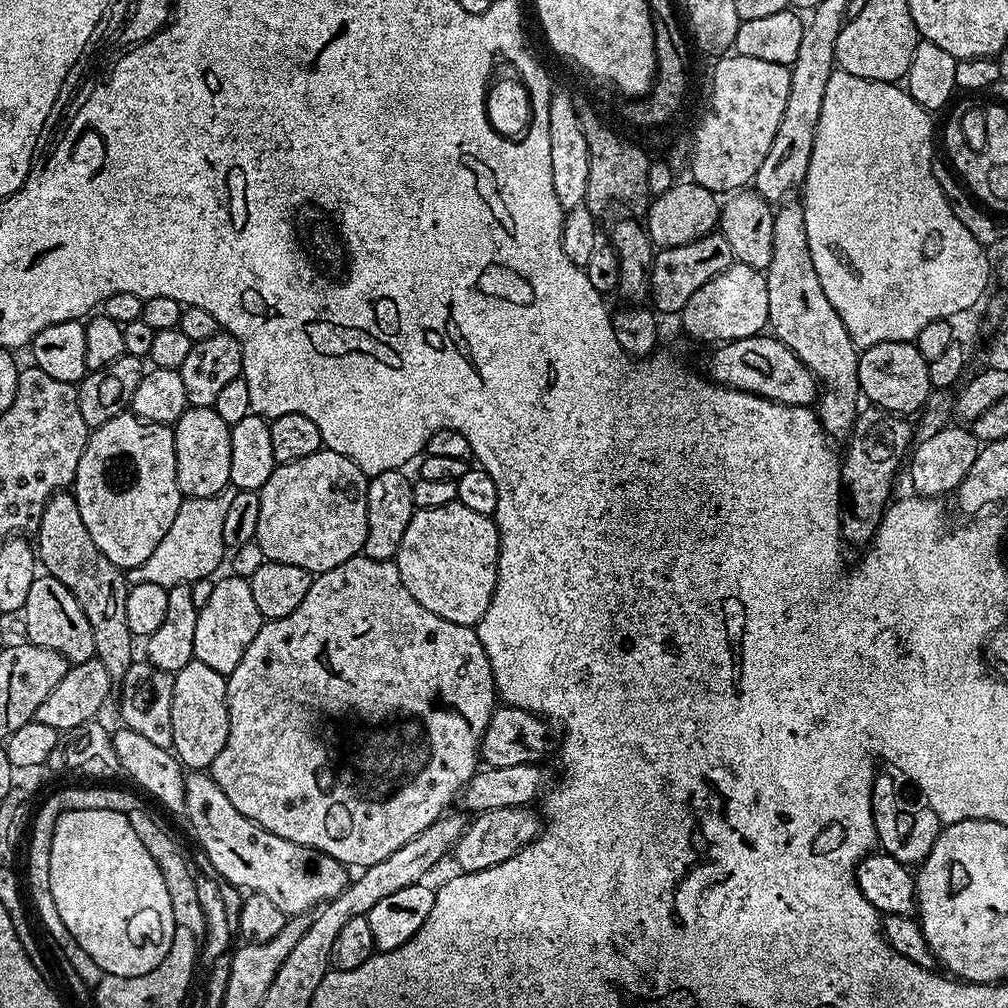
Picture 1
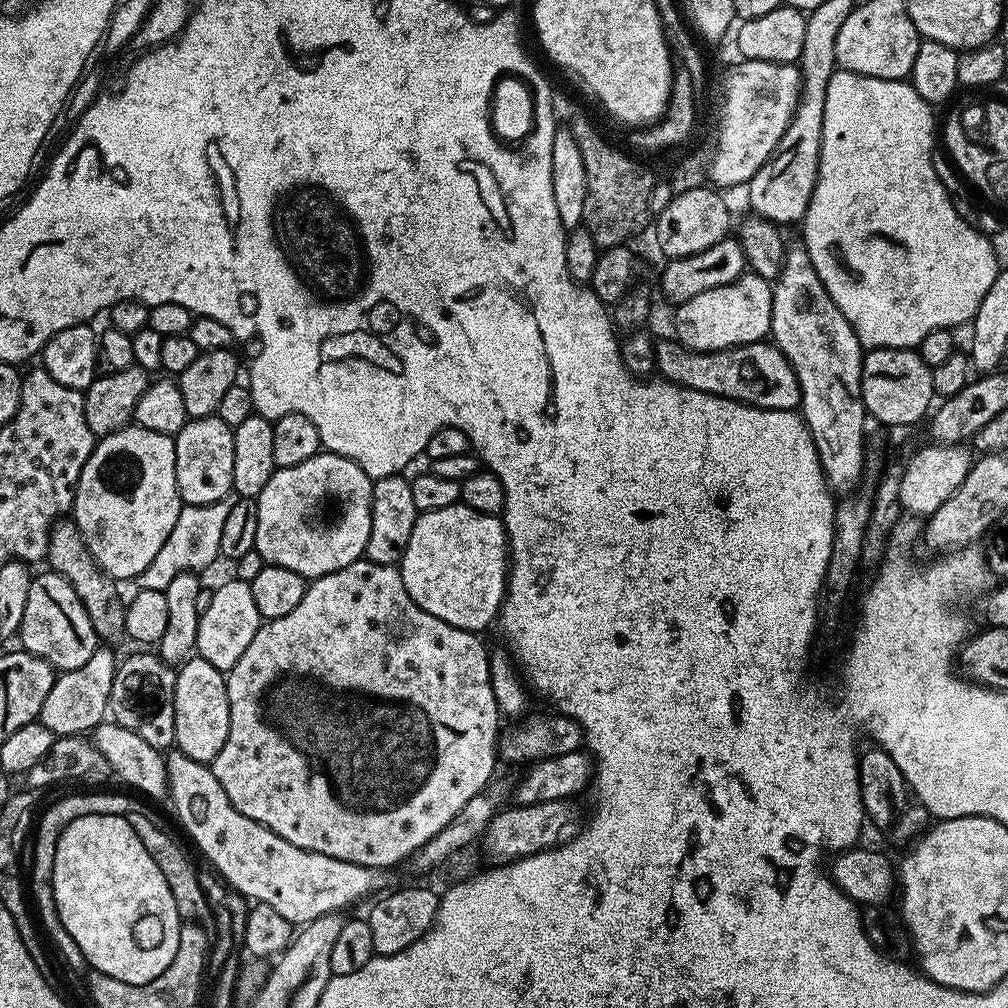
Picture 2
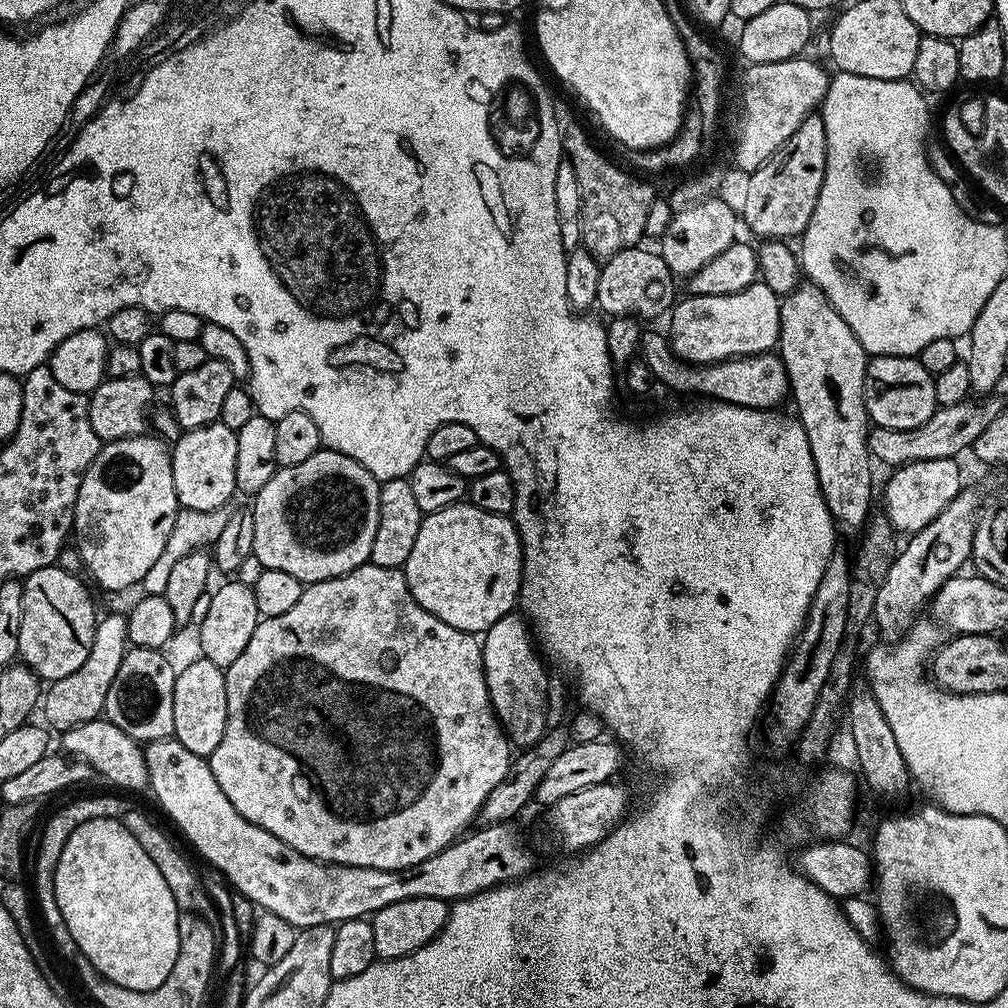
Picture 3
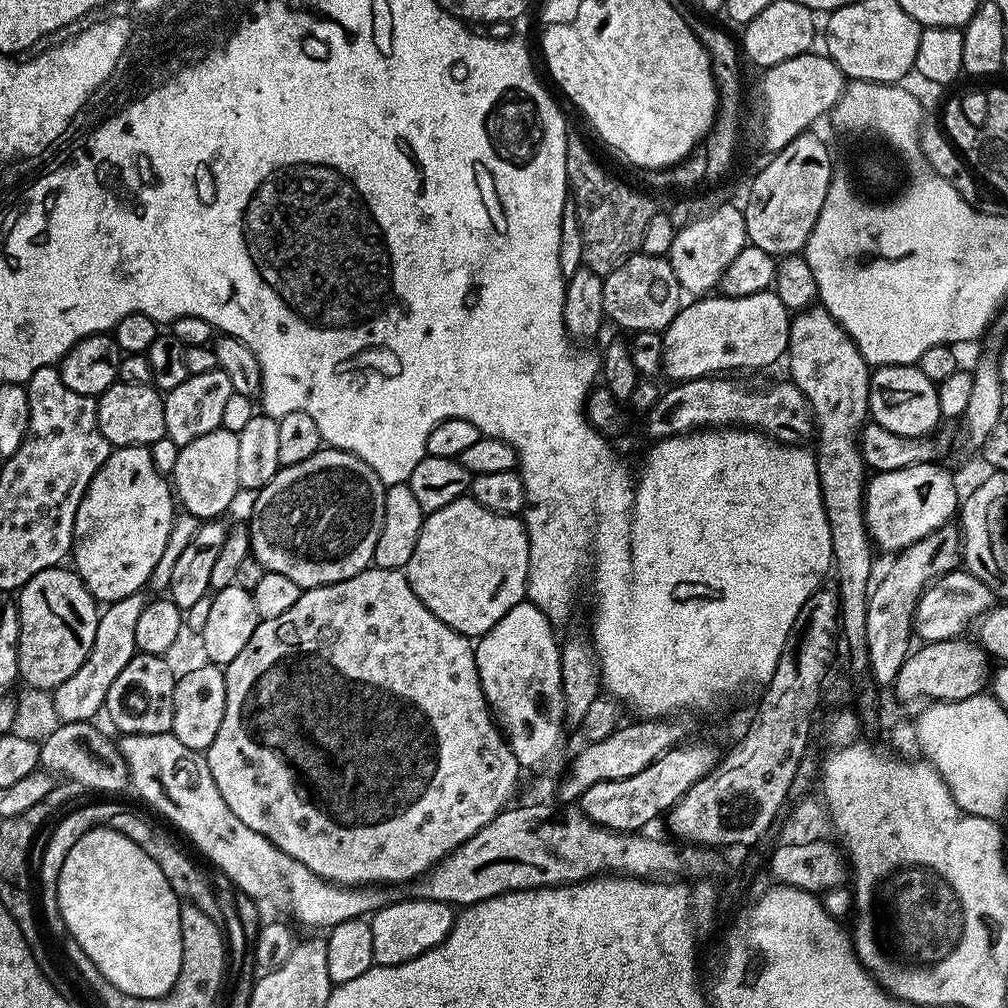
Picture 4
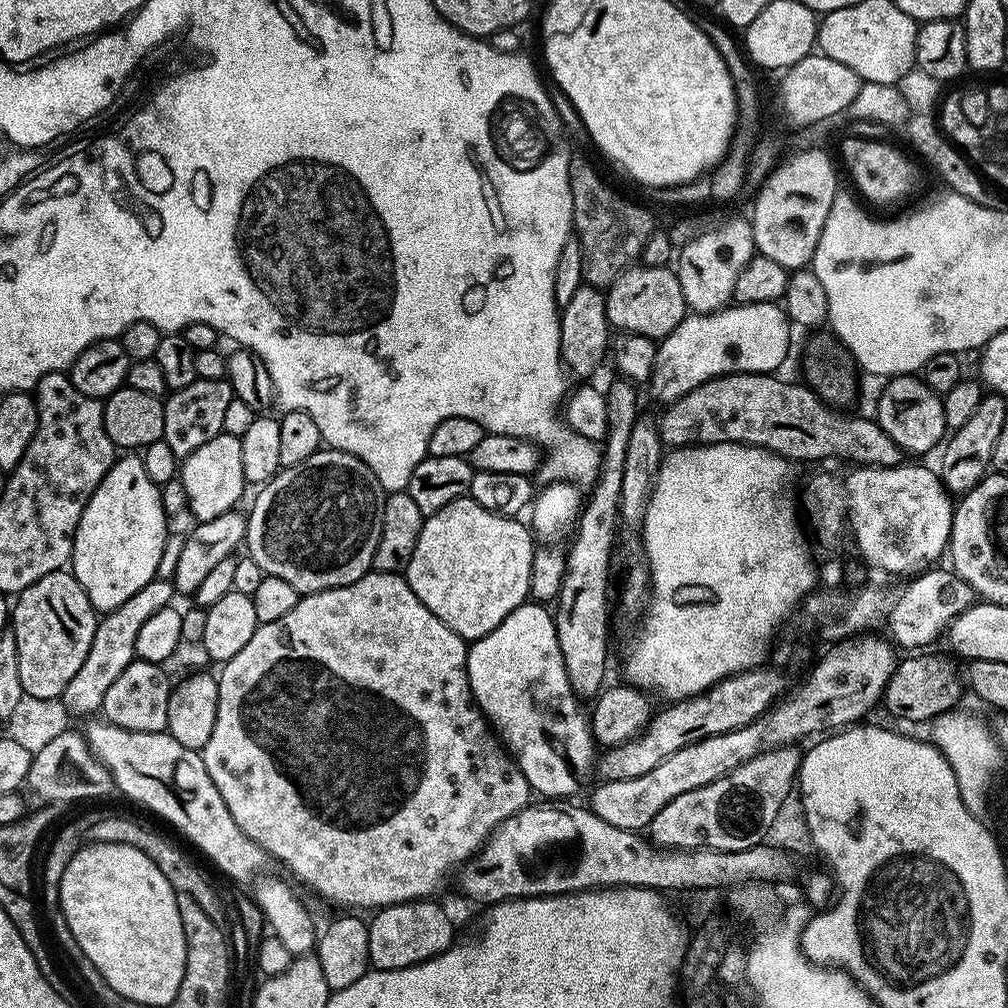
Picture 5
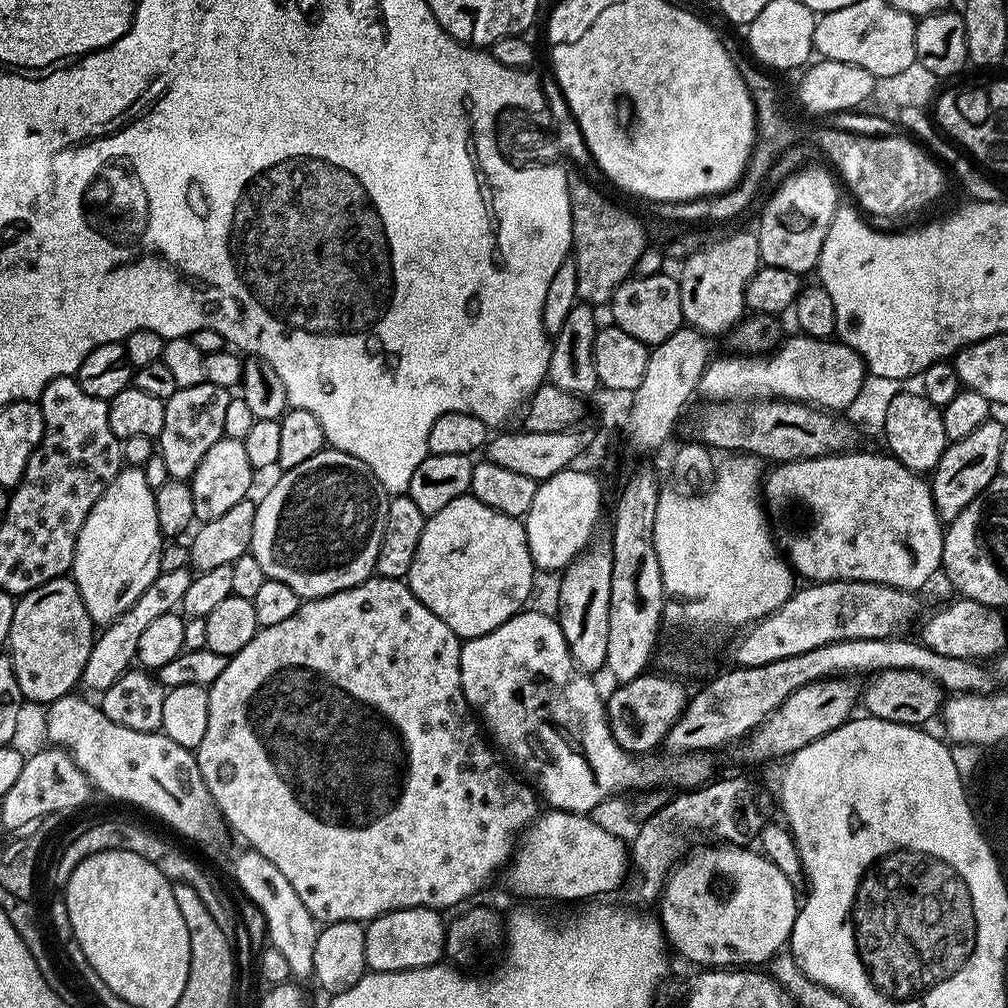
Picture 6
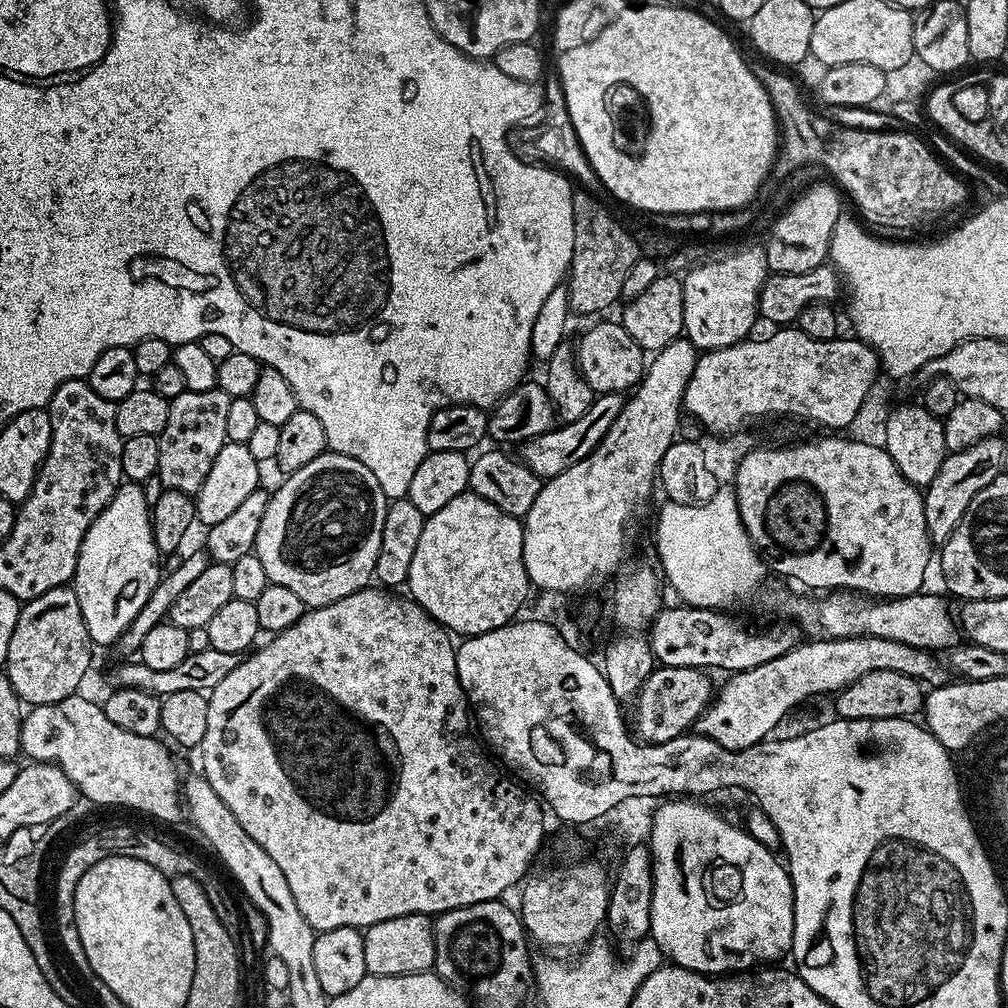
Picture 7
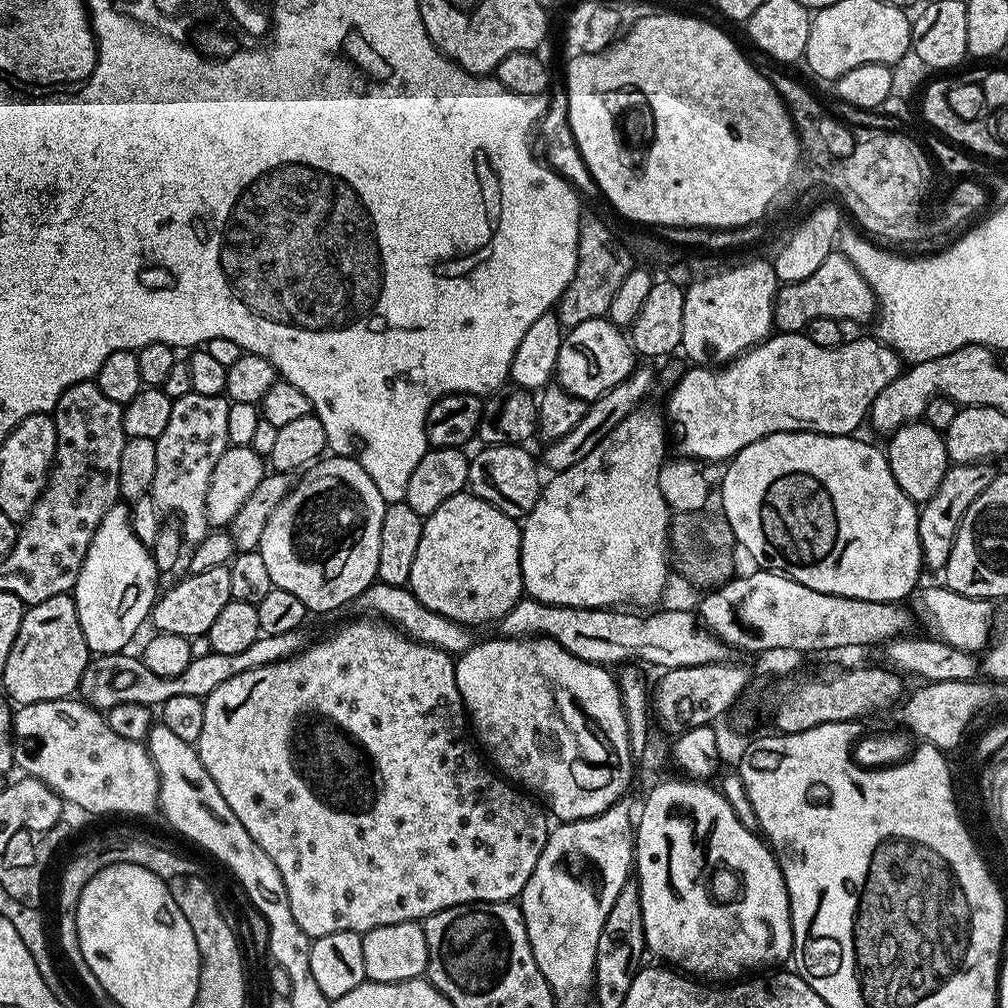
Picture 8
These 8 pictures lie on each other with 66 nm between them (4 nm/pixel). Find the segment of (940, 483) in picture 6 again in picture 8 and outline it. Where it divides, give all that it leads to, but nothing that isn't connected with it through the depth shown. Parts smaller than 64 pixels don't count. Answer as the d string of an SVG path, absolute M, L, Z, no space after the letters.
M988 462L978 464L952 464L946 470L942 478L942 486L929 500L923 501L919 509L918 518L918 542L920 543L920 553L924 556L924 564L927 567L943 570L948 565L950 550L954 550L954 538L958 534L958 526L970 510L970 502L990 486L997 476L997 469L992 469L993 465Z

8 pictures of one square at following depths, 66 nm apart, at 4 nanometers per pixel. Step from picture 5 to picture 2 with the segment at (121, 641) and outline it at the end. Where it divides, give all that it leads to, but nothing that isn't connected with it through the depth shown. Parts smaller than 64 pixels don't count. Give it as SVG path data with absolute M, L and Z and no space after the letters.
M97 647L85 665L76 670L63 672L57 675L50 693L43 699L39 723L46 726L52 734L57 736L73 736L89 733L97 725L103 723L109 711L110 689L116 673L117 657L114 658L109 647Z

